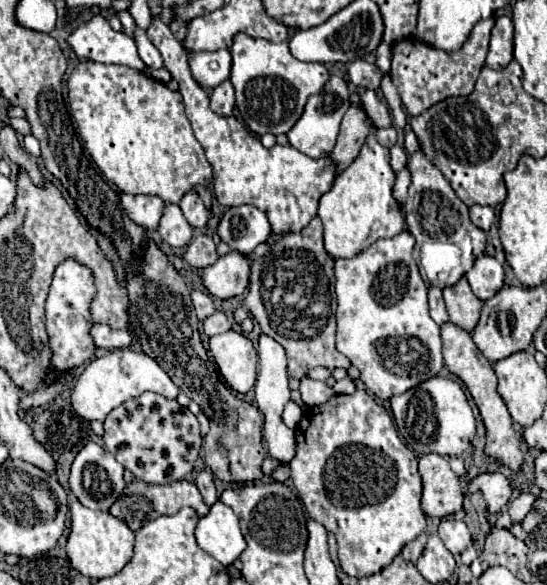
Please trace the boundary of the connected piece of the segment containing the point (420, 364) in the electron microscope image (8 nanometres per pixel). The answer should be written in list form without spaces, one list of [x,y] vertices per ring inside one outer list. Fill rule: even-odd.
[[[404,230],[398,236],[376,240],[370,248],[364,248],[354,258],[338,258],[334,264],[336,270],[334,290],[338,300],[336,348],[344,356],[348,356],[348,360],[360,370],[360,380],[382,402],[436,376],[438,370],[444,366],[440,352],[442,350],[440,326],[428,314],[428,288],[412,258],[412,248],[414,236],[410,236],[410,232]]]

